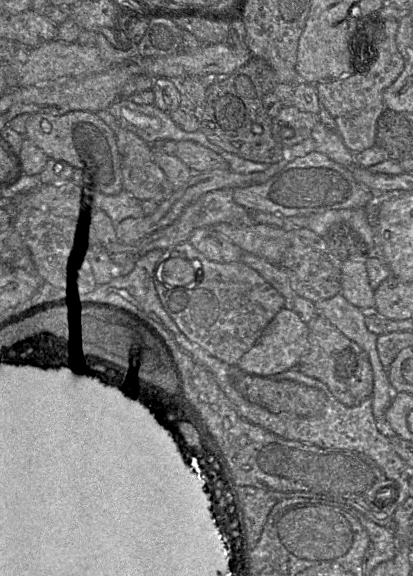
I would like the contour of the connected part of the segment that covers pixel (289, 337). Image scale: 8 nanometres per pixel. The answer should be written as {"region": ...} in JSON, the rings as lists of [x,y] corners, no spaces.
{"region":[[[283,307],[270,321],[256,344],[239,360],[243,371],[258,376],[273,376],[281,372],[298,369],[297,366],[308,350],[309,329],[299,315]]]}

